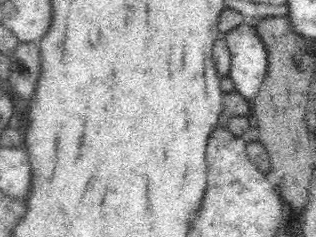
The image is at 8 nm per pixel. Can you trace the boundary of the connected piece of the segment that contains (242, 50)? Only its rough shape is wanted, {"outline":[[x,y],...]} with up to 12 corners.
{"outline":[[251,20],[222,36],[234,91],[252,104],[267,53]]}

